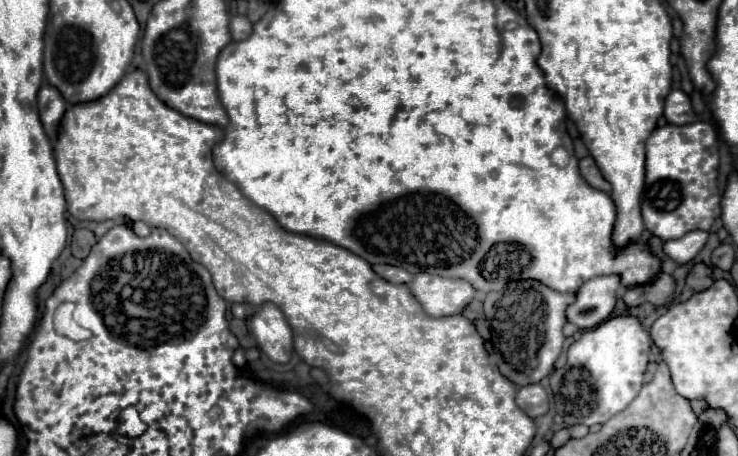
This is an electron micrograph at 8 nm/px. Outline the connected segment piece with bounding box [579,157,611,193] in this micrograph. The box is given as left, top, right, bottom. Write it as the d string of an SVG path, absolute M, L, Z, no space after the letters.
M583 157L583 159L579 161L579 171L581 171L583 179L585 179L593 189L599 189L599 191L605 191L605 193L611 191L611 185L601 177L601 173L599 173L599 169L597 169L597 165L595 165L595 161L593 161L591 157Z

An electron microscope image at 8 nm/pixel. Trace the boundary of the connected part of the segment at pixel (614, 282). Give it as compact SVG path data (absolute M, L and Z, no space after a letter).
M619 275L595 277L579 287L577 301L569 305L567 319L579 329L589 331L607 321L615 309L617 295L623 291Z

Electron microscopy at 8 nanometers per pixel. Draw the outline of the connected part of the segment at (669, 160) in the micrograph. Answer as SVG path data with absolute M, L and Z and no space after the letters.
M695 121L689 125L657 127L647 139L645 163L645 191L641 195L641 209L645 227L659 239L679 239L689 231L709 231L713 221L721 215L719 187L717 187L717 133L711 123Z

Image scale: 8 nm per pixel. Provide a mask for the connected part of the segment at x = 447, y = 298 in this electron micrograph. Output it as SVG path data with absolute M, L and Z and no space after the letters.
M417 273L409 283L409 289L431 317L461 313L475 293L475 289L463 279L445 279L425 273Z

